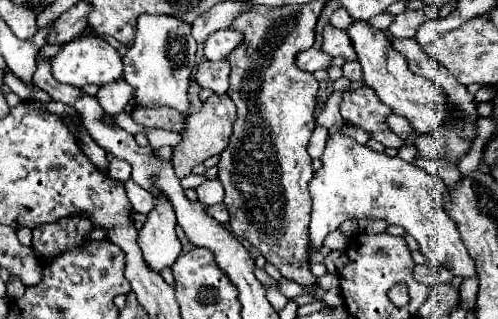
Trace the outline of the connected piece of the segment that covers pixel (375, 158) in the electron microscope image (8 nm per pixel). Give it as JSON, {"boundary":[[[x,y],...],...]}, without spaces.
{"boundary":[[[339,132],[329,136],[321,162],[323,166],[309,182],[309,194],[313,202],[309,256],[321,250],[325,236],[337,230],[345,220],[369,218],[403,226],[405,232],[417,240],[419,250],[427,256],[429,264],[441,264],[461,278],[475,276],[473,258],[465,252],[465,244],[457,232],[457,222],[445,208],[447,186],[441,178],[397,156],[391,158],[383,152],[373,152]]]}

